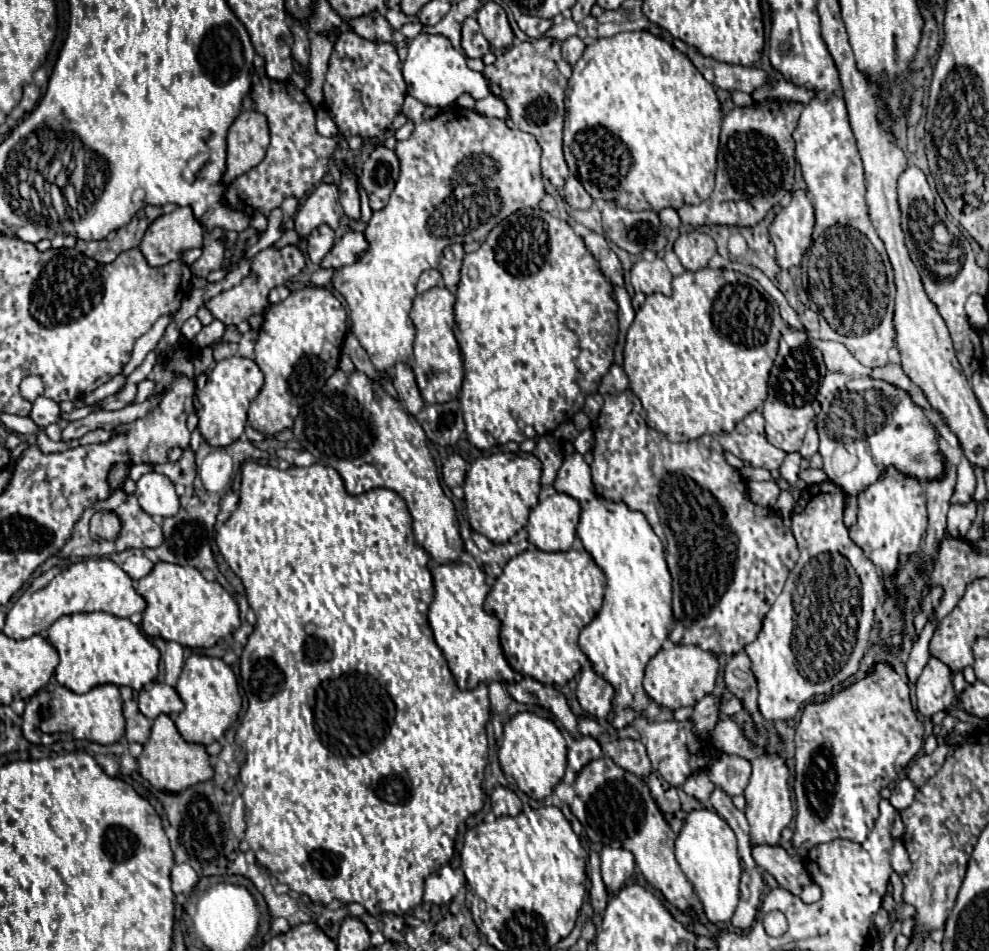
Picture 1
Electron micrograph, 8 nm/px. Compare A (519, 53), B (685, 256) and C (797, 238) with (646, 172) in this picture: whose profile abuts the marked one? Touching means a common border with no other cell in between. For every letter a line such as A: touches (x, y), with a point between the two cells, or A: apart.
A: touches (562, 131)
B: apart
C: apart

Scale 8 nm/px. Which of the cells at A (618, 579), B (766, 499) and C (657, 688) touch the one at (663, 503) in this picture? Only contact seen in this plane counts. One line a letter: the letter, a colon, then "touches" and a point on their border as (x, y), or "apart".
A: touches (660, 540)
B: touches (753, 501)
C: touches (693, 645)

